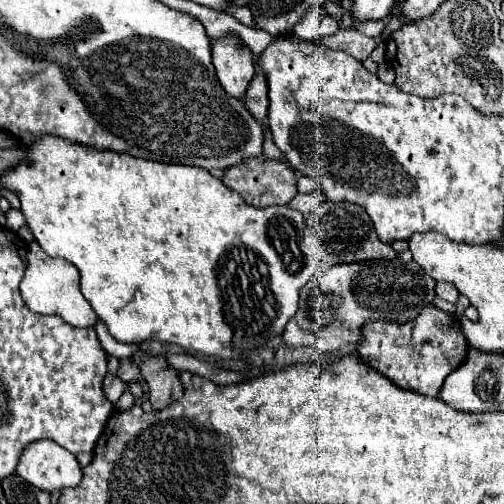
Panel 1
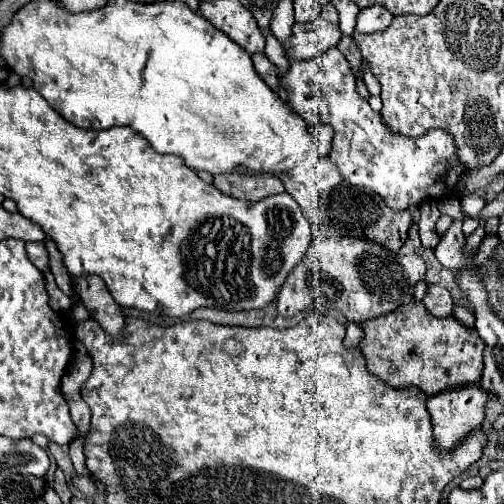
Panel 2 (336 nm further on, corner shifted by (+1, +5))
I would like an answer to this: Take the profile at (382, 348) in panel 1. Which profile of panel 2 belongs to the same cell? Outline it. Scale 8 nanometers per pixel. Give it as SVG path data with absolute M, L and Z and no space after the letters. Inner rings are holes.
M415 301L405 309L391 311L387 315L365 321L363 331L365 331L365 339L361 341L361 353L367 361L367 369L391 387L401 389L401 387L415 385L429 397L429 395L437 395L447 389L475 385L479 381L479 373L483 369L481 367L483 365L483 349L485 349L485 343L479 337L479 333L475 333L475 329L469 331L451 315L443 317L443 319L433 317L421 301Z

